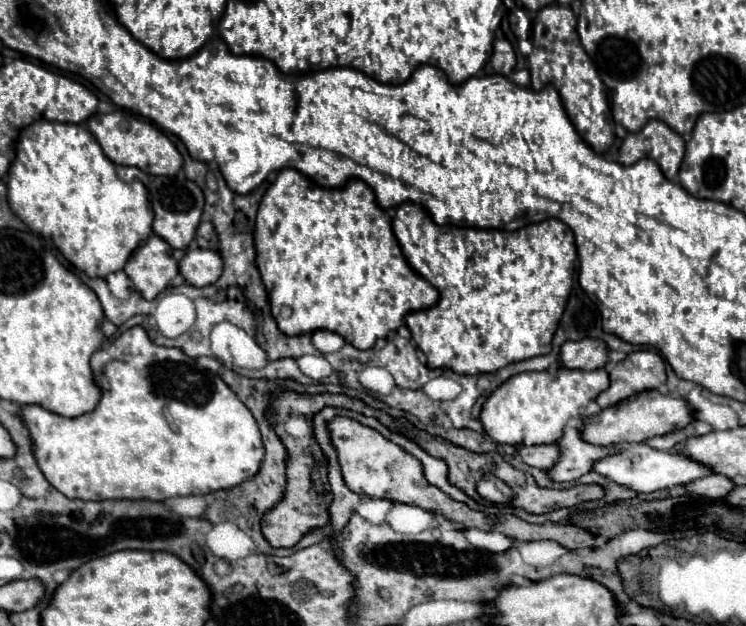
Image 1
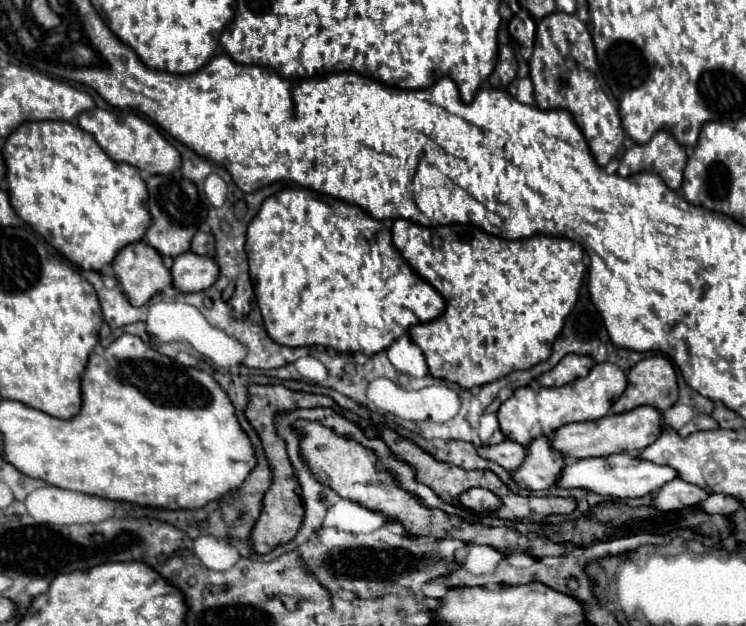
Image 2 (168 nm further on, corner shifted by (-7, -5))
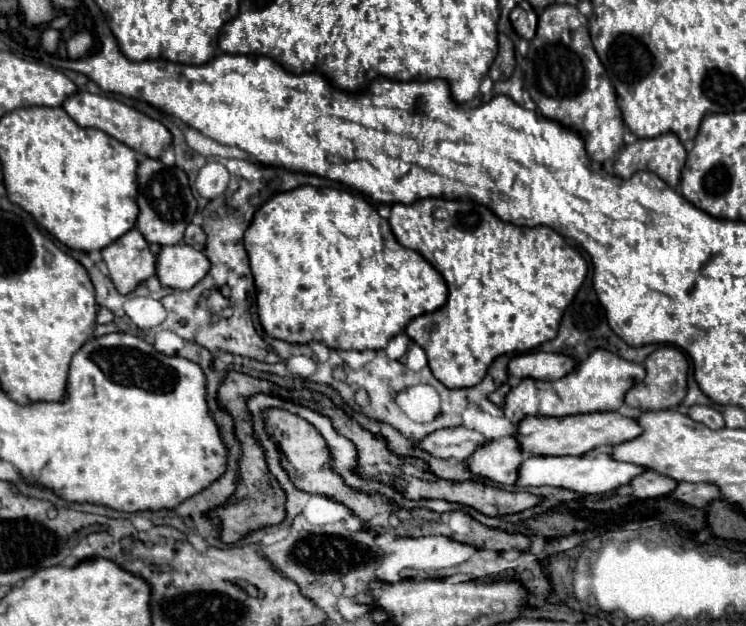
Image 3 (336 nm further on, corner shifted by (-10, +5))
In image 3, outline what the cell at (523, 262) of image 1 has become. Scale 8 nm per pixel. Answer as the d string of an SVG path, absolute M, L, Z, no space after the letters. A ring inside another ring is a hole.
M425 198L425 200L415 200L411 204L393 204L391 206L391 214L389 214L389 224L391 224L391 230L397 238L399 244L403 244L405 248L411 248L415 252L419 252L427 262L431 262L439 272L441 276L445 278L447 282L447 288L449 288L449 298L445 302L445 306L441 306L439 310L431 312L431 314L423 314L415 320L409 322L409 326L405 328L405 334L415 340L415 344L419 344L425 354L427 354L427 360L429 360L429 368L433 372L433 376L445 384L447 388L469 388L469 386L475 386L479 384L479 380L483 380L487 368L491 366L491 362L501 356L501 354L507 354L507 352L531 352L533 348L541 346L543 342L547 340L553 340L557 336L557 330L559 330L559 322L561 322L561 316L563 316L563 310L569 306L569 302L575 298L579 286L583 284L585 276L587 276L587 262L585 258L579 254L579 250L575 250L561 234L553 232L551 228L547 226L533 226L533 228L521 228L521 226L515 226L515 224L509 224L509 222L503 222L499 220L491 208L487 208L485 204L479 204L475 200L443 200L443 198ZM441 206L449 212L447 218L439 220L433 216L433 210Z

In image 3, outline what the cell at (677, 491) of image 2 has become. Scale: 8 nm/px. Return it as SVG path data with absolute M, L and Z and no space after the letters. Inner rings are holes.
M643 472L639 476L635 476L631 482L629 482L635 498L659 498L659 496L667 496L669 492L673 492L673 488L677 486L675 480L667 478L667 476L661 476L657 472Z

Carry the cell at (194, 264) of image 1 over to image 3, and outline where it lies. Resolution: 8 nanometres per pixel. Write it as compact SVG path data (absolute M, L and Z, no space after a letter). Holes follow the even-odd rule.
M181 242L175 246L163 246L157 254L155 270L161 286L173 290L189 290L205 278L211 264L201 250Z

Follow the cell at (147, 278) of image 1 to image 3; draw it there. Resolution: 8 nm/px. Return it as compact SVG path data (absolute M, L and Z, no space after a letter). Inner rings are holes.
M129 230L117 242L101 250L111 280L119 294L129 294L155 274L155 256L139 230Z

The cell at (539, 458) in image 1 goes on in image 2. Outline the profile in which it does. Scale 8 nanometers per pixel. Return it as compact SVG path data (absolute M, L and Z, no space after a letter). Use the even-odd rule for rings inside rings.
M504 440L502 444L496 444L490 448L478 448L478 452L482 458L494 460L508 470L518 470L524 464L524 458L528 456L528 450L522 444L512 440Z

